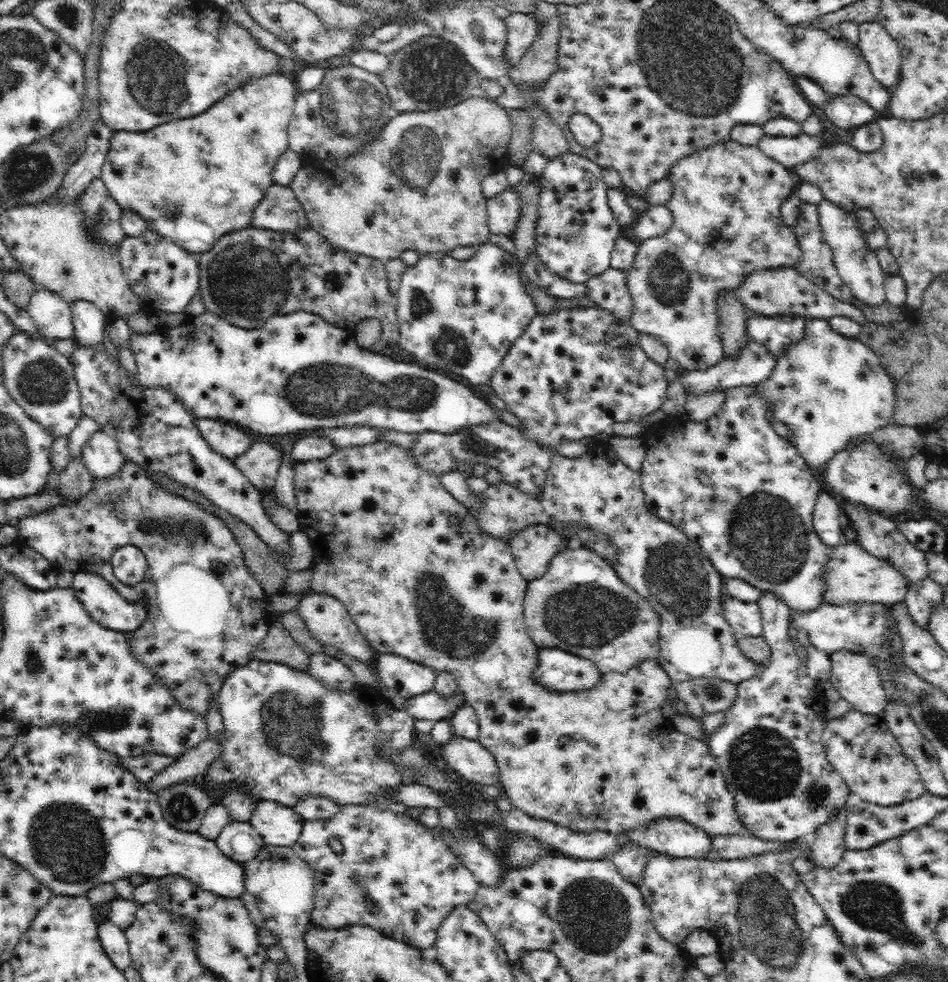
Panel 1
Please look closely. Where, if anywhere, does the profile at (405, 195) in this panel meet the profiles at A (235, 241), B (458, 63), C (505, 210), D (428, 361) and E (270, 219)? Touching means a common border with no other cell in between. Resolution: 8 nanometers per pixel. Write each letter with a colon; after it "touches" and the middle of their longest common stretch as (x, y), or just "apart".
A: touches (344, 249)
B: touches (444, 106)
C: touches (487, 217)
D: touches (436, 252)
E: touches (301, 205)

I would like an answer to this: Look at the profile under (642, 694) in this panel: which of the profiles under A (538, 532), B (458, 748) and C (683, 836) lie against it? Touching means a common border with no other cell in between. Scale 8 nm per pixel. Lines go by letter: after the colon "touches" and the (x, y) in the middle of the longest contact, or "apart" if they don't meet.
A: touches (514, 562)
B: touches (495, 761)
C: touches (670, 817)

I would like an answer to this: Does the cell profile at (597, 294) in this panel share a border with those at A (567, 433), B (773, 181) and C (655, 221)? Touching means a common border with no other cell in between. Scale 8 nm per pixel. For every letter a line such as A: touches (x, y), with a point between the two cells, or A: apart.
A: touches (612, 314)
B: touches (630, 295)
C: apart

